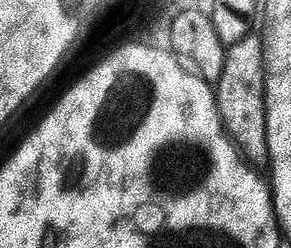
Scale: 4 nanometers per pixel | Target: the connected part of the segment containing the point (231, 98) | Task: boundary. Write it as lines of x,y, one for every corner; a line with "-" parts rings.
255,32
248,33
237,44
227,47
225,72
214,87
215,103
227,135
231,137
239,153
256,168
263,168
271,161
267,143
267,109
265,108
265,72
263,51
265,42

